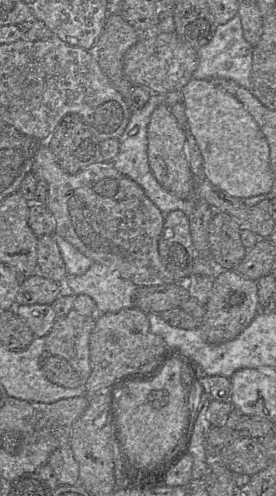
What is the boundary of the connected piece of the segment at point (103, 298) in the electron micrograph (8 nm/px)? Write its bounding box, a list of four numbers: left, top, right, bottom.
[65,262,137,314]

